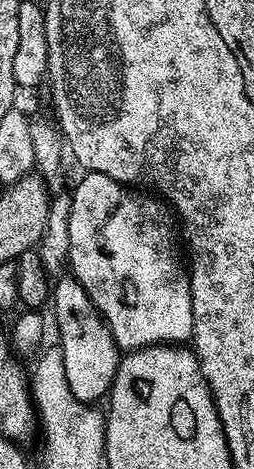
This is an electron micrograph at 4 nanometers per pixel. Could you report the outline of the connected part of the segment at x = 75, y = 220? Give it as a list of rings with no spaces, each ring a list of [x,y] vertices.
[[[85,171],[83,175],[76,189],[72,188],[70,192],[70,272],[85,286],[97,283],[96,308],[108,323],[116,345],[122,350],[135,350],[153,346],[180,346],[191,341],[194,306],[188,281],[190,272],[185,261],[184,264],[180,261],[180,252],[176,249],[177,221],[169,205],[152,194],[135,196],[132,193],[135,191],[106,174]]]

